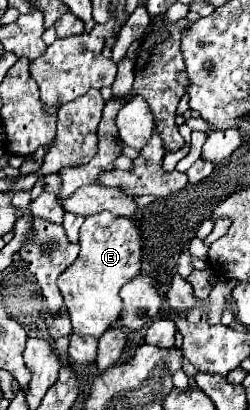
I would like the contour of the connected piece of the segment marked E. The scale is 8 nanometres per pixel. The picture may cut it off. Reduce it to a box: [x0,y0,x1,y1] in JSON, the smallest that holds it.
[58,213,140,337]

